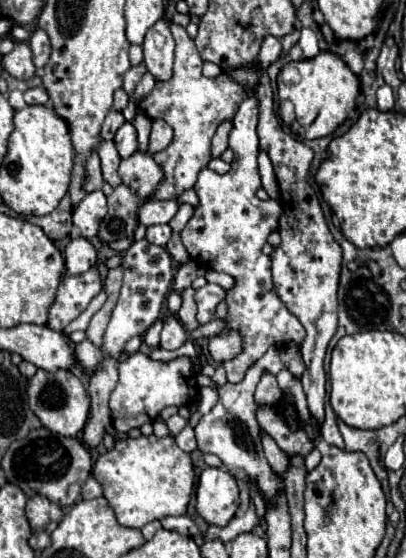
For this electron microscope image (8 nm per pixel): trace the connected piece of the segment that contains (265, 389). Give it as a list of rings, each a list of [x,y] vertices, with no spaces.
[[[265,371],[263,375],[261,375],[261,381],[257,383],[257,389],[255,389],[255,405],[257,407],[263,407],[263,405],[277,405],[279,401],[281,401],[281,395],[283,395],[283,391],[281,391],[281,387],[277,385],[277,377],[273,375],[273,373],[269,373],[269,371]]]

